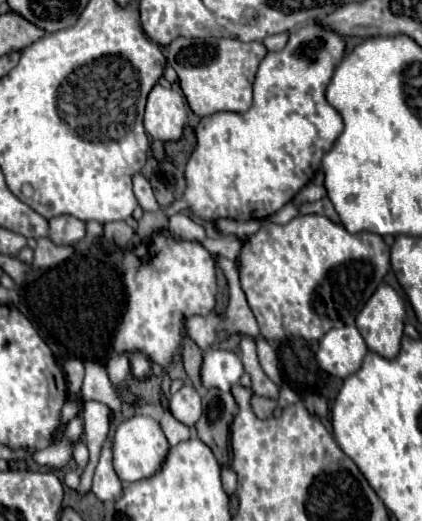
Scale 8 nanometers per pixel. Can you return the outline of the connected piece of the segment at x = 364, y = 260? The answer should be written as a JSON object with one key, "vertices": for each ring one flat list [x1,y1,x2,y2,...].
{"vertices":[[299,215,287,225,263,225,255,235,251,235,239,255,239,277,241,287,247,295,249,307,257,317,261,335,271,339,303,337,321,339,327,329,315,329,321,319,327,319,331,327,355,325,355,317,365,307,369,297,383,283,387,271,391,269,391,249,377,233,347,233,341,223,333,223,325,215]]}

